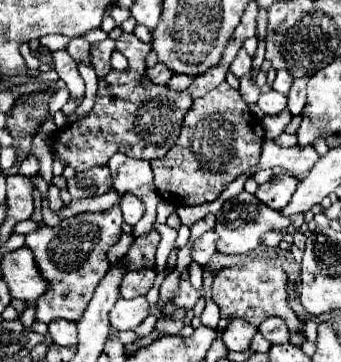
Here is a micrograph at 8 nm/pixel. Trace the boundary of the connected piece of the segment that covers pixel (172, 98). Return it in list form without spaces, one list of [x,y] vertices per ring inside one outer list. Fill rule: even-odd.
[[[123,34],[117,40],[117,50],[123,52],[129,66],[127,70],[109,70],[105,82],[99,78],[99,90],[93,110],[63,130],[57,130],[49,136],[47,144],[65,166],[71,166],[75,172],[85,172],[91,166],[105,166],[115,152],[123,152],[139,160],[163,158],[175,144],[177,134],[181,132],[181,122],[191,110],[193,98],[183,90],[171,90],[169,86],[157,86],[145,82],[145,56],[149,54],[151,44],[141,42],[135,34]],[[151,100],[151,110],[143,104]]]

